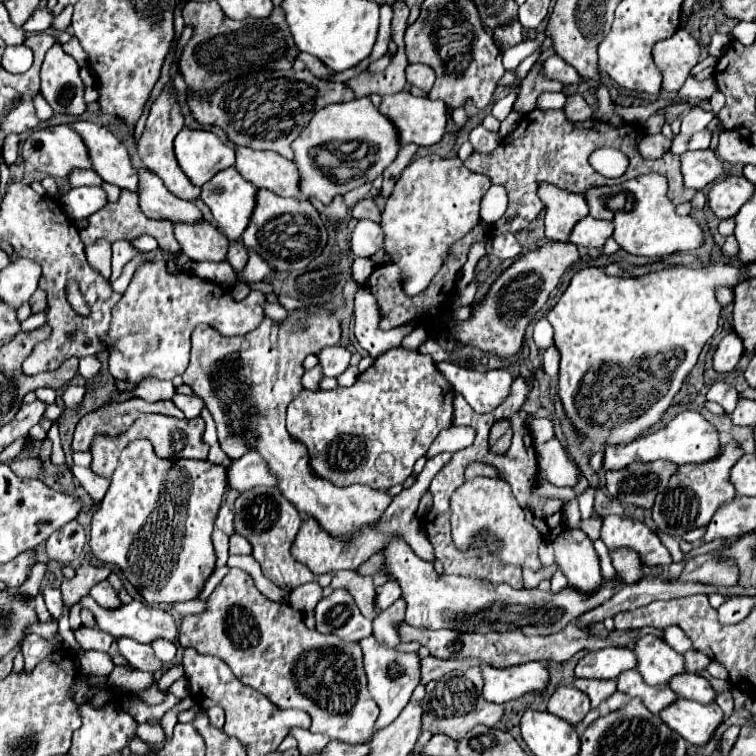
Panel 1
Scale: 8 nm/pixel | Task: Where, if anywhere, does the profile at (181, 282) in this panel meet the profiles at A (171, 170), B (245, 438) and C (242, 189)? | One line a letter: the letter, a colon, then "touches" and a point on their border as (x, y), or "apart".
A: apart
B: touches (218, 333)
C: apart

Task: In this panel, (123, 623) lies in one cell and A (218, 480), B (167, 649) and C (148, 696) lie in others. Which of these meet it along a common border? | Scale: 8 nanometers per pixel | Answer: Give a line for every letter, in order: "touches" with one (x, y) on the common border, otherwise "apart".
A: touches (151, 604)
B: touches (162, 639)
C: apart

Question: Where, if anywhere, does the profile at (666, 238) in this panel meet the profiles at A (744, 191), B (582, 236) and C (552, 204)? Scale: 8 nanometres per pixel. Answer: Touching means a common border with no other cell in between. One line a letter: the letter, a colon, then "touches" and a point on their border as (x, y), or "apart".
A: apart
B: touches (604, 219)
C: touches (587, 204)

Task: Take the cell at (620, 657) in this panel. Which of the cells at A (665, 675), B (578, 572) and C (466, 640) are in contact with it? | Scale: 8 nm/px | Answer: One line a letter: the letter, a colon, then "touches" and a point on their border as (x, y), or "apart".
A: touches (636, 659)
B: apart
C: touches (612, 646)

